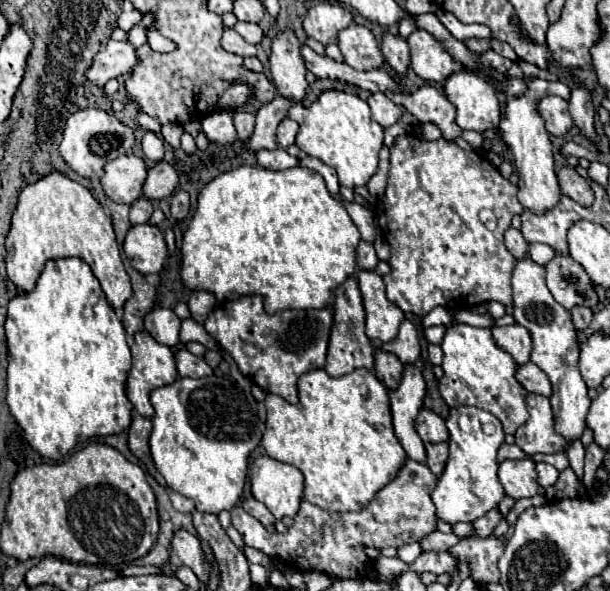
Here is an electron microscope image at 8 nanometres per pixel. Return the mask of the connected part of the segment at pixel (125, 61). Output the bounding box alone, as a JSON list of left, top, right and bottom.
[87,39,139,85]

